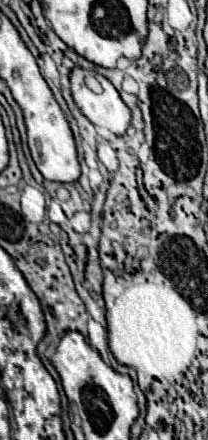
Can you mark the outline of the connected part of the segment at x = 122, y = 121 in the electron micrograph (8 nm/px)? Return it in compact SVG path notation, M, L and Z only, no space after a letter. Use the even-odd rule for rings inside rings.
M74 67L70 71L70 87L76 105L94 125L106 127L116 135L126 133L126 129L130 127L130 109L124 105L118 91L106 77L96 71ZM86 75L94 75L98 79L98 83L102 85L102 93L94 93L86 87Z

